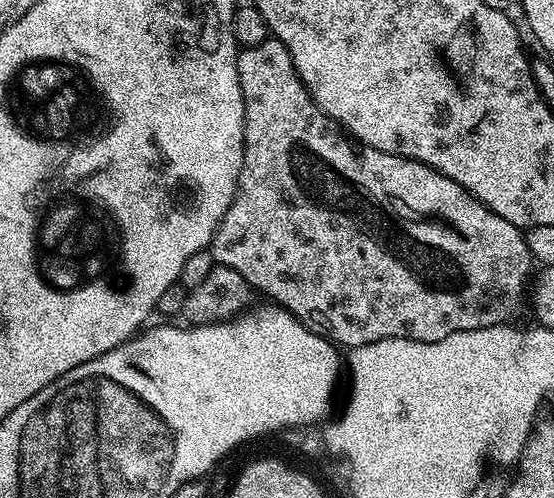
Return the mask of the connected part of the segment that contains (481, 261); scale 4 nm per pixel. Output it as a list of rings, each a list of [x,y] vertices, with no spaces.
[[[269,36],[261,44],[239,50],[237,76],[243,97],[243,163],[233,200],[211,238],[209,249],[218,265],[233,268],[233,272],[245,276],[252,291],[259,293],[260,290],[267,297],[264,299],[291,311],[291,315],[305,324],[305,328],[339,348],[354,348],[390,338],[436,342],[457,332],[488,330],[491,326],[501,326],[510,323],[510,318],[518,316],[519,305],[523,302],[523,289],[526,286],[528,289],[529,279],[532,277],[531,266],[533,267],[527,240],[520,227],[497,216],[497,212],[481,204],[468,190],[461,188],[461,184],[449,180],[449,176],[420,162],[356,142],[344,133],[339,123],[324,114],[311,98],[311,93],[297,76],[297,68],[293,68],[293,56],[289,56],[289,48],[285,48],[285,44],[281,44],[274,36]]]

